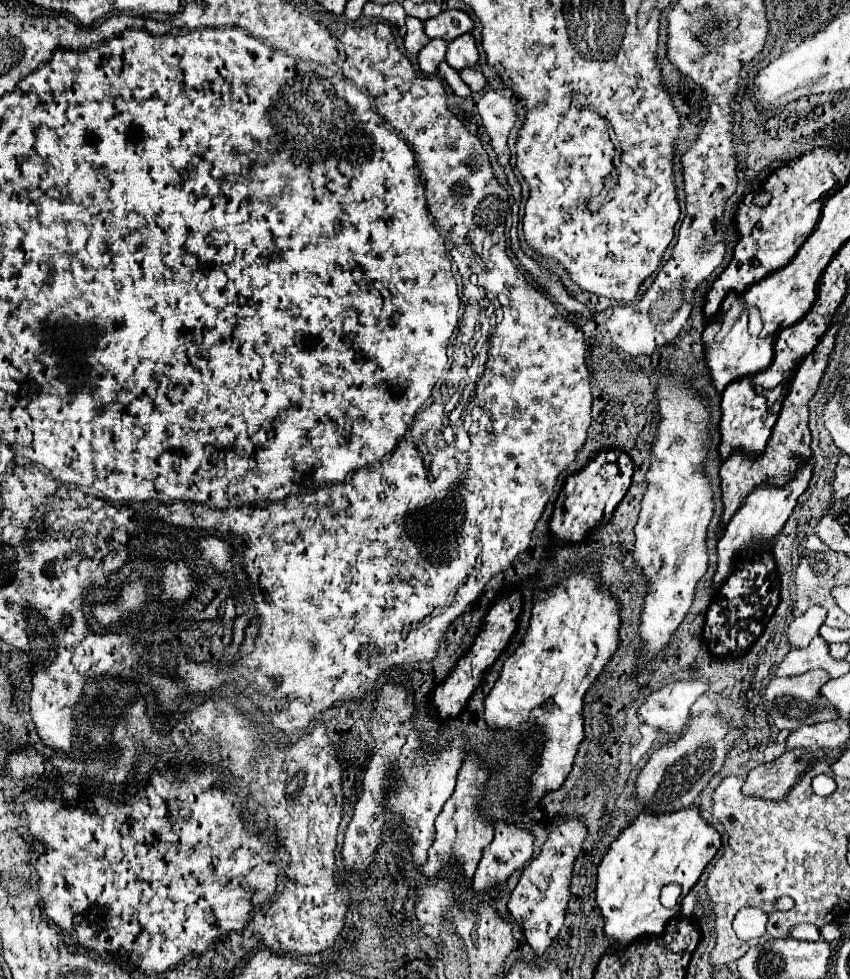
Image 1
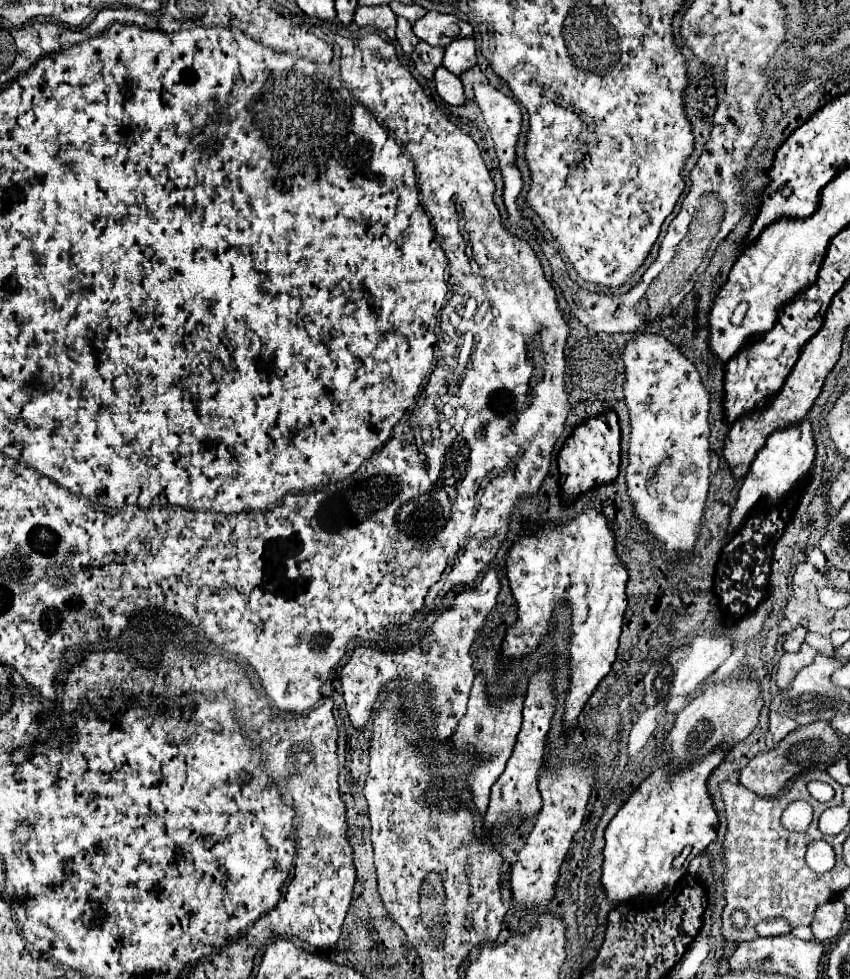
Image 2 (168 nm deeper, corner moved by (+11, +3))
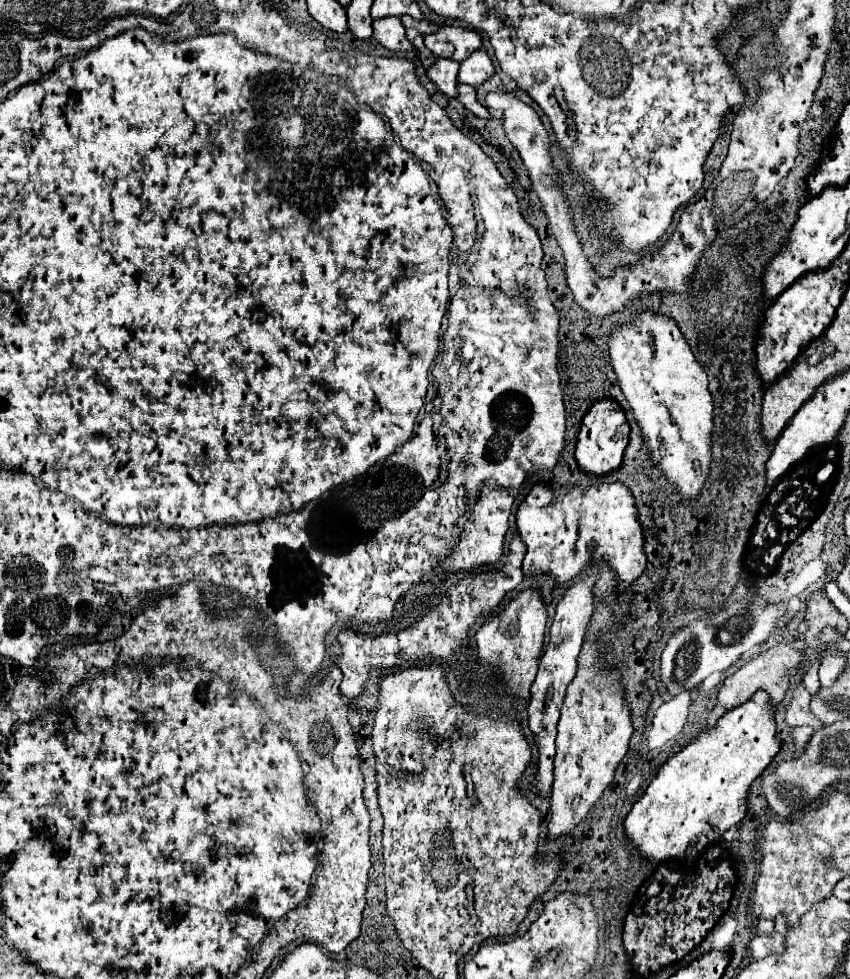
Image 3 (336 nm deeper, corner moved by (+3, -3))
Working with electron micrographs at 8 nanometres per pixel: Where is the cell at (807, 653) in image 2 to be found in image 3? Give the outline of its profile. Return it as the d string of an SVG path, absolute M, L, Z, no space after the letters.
M802 684L794 690L794 698L792 698L792 702L790 702L788 710L786 710L786 722L790 726L812 726L814 730L824 726L810 712L810 694L808 694L808 690Z

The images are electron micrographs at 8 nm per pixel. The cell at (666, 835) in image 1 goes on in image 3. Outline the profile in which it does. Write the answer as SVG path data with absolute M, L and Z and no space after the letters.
M758 690L748 702L726 712L714 726L698 734L678 754L668 758L658 770L644 796L632 806L624 826L626 836L636 844L638 852L648 860L686 858L694 860L706 846L722 838L722 834L738 824L748 810L748 792L752 782L770 766L774 756L780 752L780 740L776 738L776 708L764 690Z

